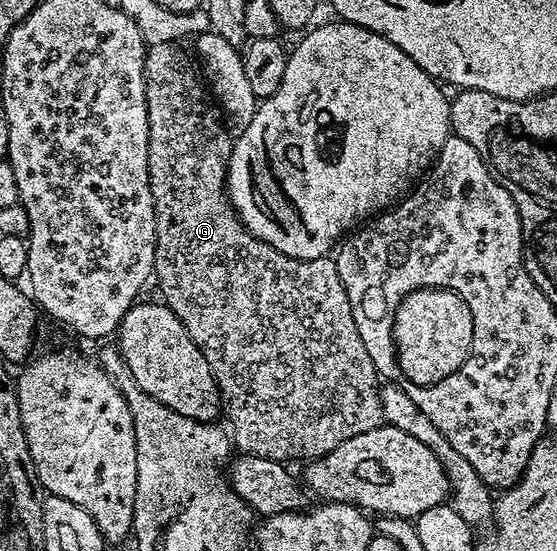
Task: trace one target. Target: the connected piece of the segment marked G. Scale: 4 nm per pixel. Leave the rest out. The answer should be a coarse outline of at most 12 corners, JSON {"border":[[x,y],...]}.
{"border":[[149,45],[164,304],[242,454],[326,457],[385,420],[336,260],[229,199],[234,134]]}

